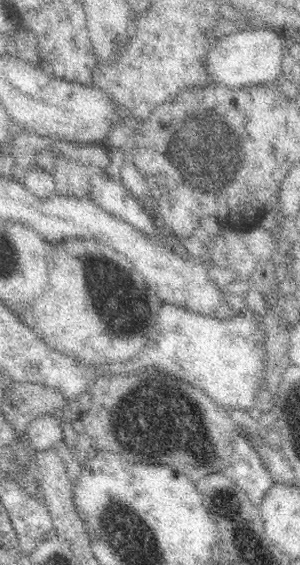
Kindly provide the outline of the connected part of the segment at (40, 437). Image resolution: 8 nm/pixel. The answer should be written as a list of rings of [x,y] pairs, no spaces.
[[[56,414],[39,415],[25,432],[30,446],[37,451],[47,450],[63,442],[61,416]]]

